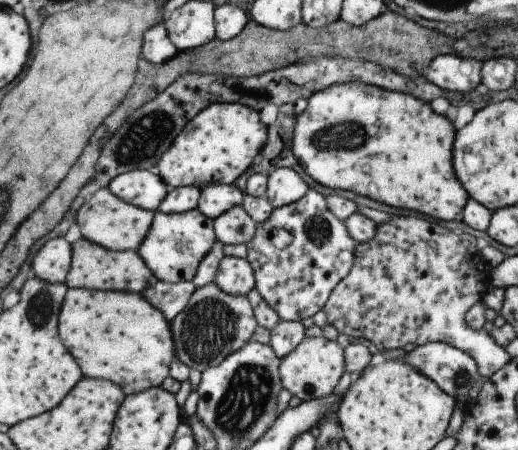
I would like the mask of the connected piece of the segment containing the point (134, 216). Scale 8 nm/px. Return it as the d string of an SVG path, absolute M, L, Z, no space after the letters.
M105 187L84 198L76 212L76 223L81 237L89 242L101 245L109 251L135 251L149 230L153 213L123 202Z

